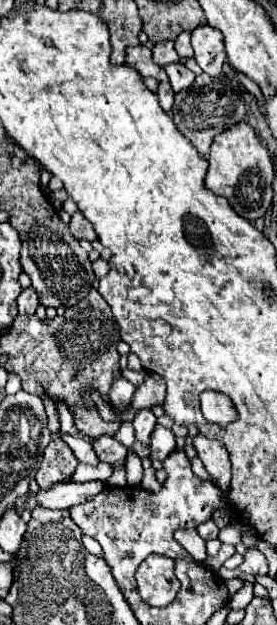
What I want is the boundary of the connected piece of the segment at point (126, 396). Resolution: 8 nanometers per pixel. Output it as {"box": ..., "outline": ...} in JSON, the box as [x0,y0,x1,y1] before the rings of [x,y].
{"box":[109,376,135,408],"outline":[[[119,376],[111,384],[109,402],[117,402],[119,408],[125,408],[129,404],[129,400],[133,398],[133,392],[135,392],[135,386],[129,380],[125,380],[123,376]]]}

